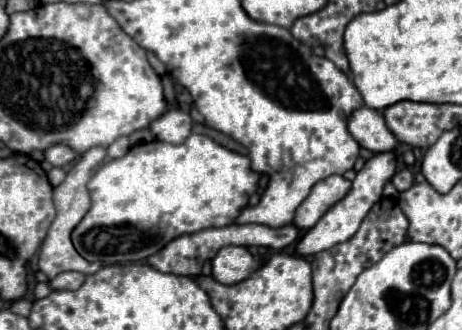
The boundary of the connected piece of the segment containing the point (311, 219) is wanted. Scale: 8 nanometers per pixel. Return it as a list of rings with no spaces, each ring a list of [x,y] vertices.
[[[331,175],[327,179],[317,181],[311,187],[307,199],[297,207],[293,225],[301,229],[311,229],[329,207],[333,207],[349,193],[349,189],[351,189],[351,181],[347,181],[343,175]]]

